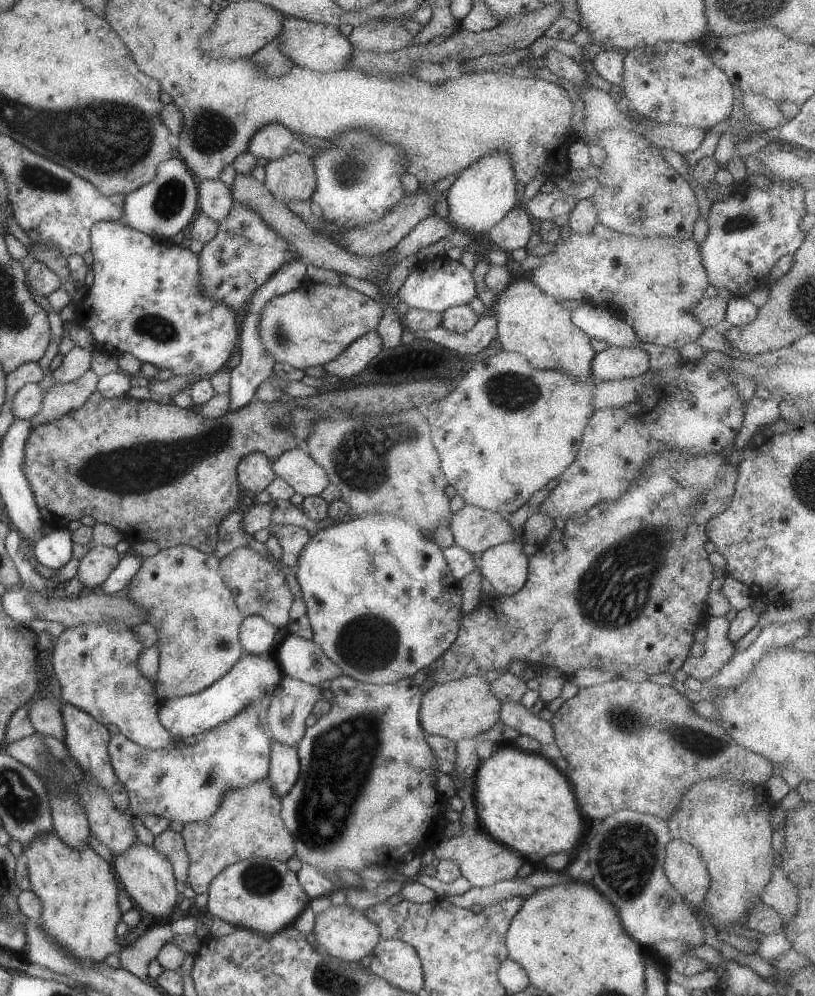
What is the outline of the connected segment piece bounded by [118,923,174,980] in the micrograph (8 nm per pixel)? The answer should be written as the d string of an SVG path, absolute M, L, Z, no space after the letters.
M155 924L145 930L133 944L125 946L118 954L121 969L131 972L141 980L147 980L149 962L156 958L163 944L169 943L174 934L169 924Z

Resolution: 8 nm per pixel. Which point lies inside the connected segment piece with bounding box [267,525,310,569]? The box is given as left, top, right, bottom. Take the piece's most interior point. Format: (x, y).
(291, 539)

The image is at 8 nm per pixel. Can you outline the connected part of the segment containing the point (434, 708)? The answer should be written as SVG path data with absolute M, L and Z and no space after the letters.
M477 676L434 684L420 699L419 723L423 731L453 742L484 733L499 720L499 701L490 694L486 681Z

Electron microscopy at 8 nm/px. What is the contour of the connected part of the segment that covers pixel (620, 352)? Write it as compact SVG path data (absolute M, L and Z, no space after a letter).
M642 343L637 346L608 346L605 350L597 352L591 360L591 375L593 381L633 379L643 375L649 369L649 355L642 348Z

